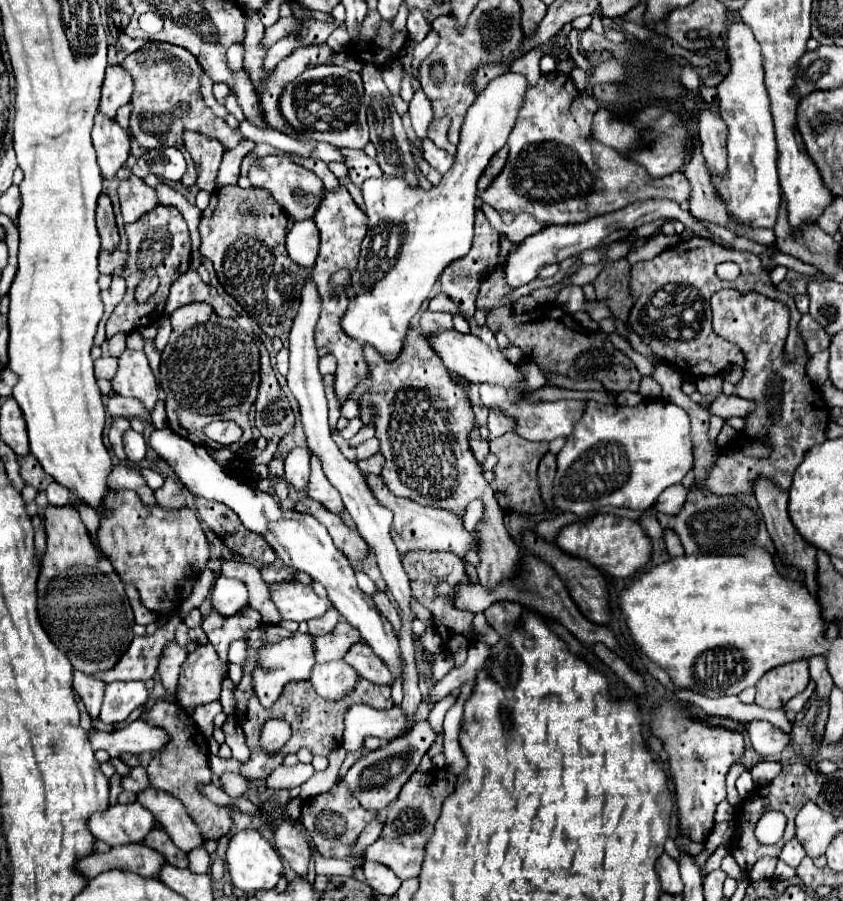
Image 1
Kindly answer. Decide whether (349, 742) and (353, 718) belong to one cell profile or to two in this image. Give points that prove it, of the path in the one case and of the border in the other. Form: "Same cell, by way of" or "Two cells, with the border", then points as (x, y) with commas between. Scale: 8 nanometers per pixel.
Same cell, by way of (353, 730)

